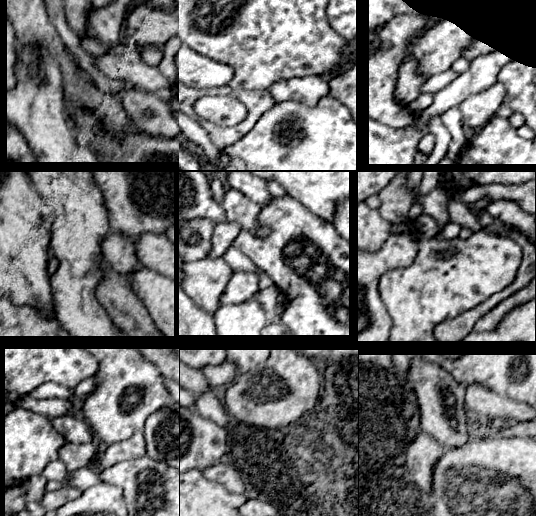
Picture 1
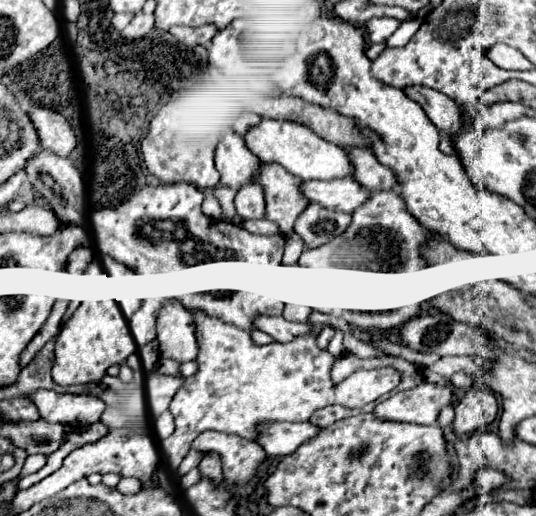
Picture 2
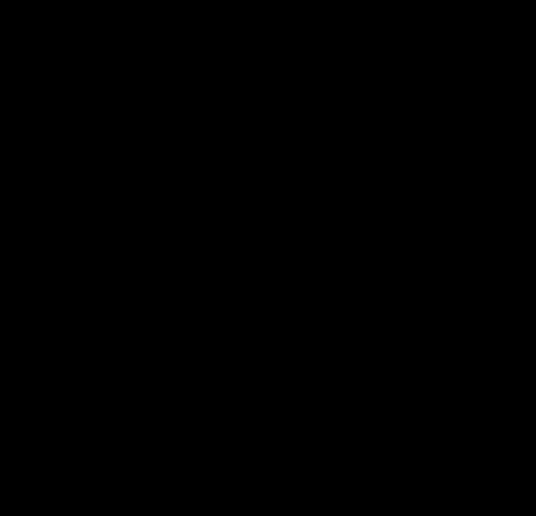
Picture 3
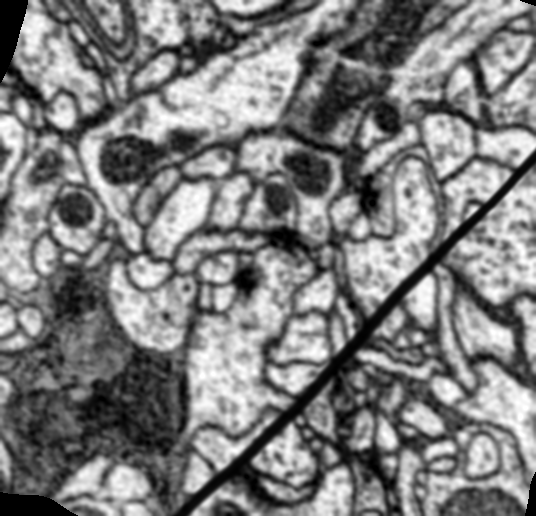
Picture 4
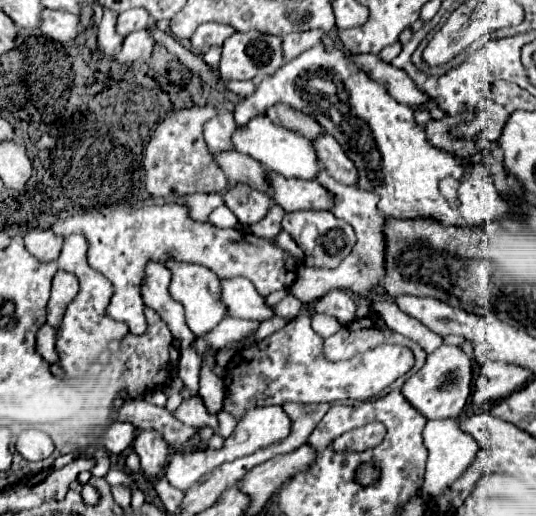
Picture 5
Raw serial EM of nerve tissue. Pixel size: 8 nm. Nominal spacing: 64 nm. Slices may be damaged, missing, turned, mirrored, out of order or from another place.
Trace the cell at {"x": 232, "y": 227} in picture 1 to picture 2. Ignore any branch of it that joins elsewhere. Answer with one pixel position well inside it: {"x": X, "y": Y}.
{"x": 294, "y": 245}

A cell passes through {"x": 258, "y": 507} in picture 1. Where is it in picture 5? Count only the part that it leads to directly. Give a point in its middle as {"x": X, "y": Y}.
{"x": 139, "y": 45}

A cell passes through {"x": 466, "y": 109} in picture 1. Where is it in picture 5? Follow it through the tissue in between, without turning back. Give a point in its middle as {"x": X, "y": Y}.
{"x": 154, "y": 453}

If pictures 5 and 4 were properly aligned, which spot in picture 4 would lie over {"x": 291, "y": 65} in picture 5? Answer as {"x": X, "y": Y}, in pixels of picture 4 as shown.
{"x": 94, "y": 186}

